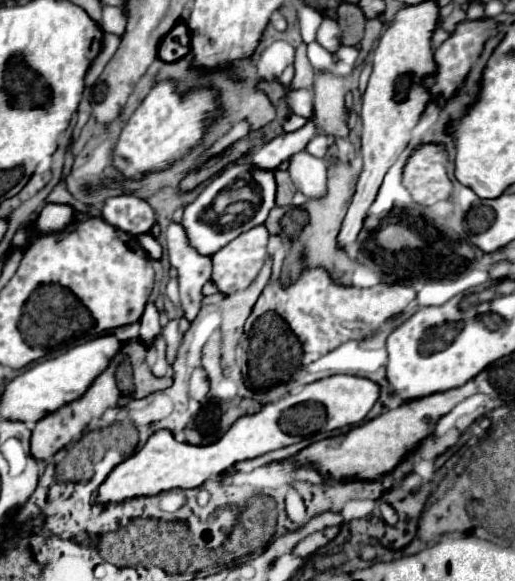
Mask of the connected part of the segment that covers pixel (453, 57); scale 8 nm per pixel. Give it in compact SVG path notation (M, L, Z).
M491 19L465 21L465 23L461 23L461 25L455 29L455 33L453 33L443 45L439 45L439 47L435 49L437 75L425 79L425 85L429 87L433 99L435 99L437 95L447 93L459 79L465 79L465 75L469 73L471 65L473 65L473 63L477 61L477 57L481 55L481 51L483 51L483 43L485 43L491 35L495 35L497 29L499 29L499 25L497 25L495 21L491 21Z

